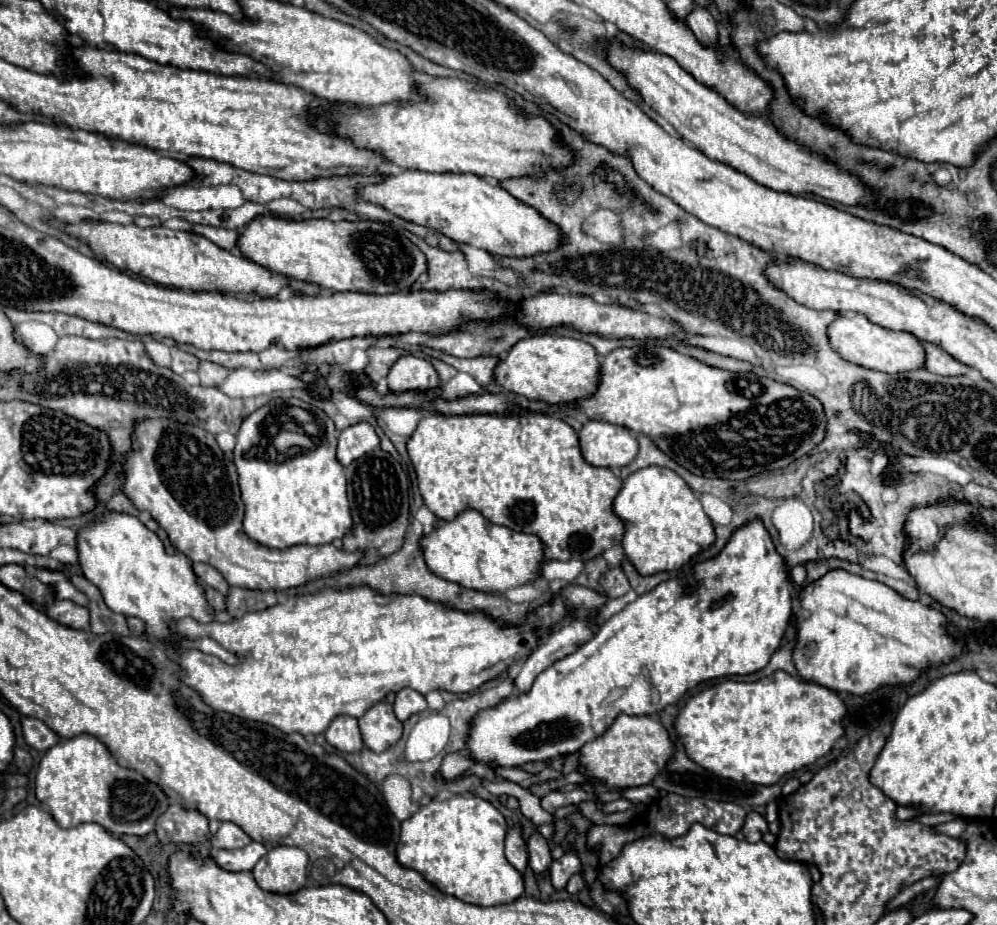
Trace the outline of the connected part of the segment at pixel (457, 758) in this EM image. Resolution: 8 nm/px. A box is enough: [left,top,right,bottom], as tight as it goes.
[441,751,473,779]

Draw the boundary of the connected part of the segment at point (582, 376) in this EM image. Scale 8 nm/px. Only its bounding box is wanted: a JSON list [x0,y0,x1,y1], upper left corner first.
[493,335,599,403]

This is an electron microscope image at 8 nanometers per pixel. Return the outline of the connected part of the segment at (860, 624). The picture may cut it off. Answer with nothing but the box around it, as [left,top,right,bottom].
[793,569,961,695]

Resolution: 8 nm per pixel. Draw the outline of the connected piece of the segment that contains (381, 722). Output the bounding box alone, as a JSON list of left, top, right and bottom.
[359,701,403,753]

